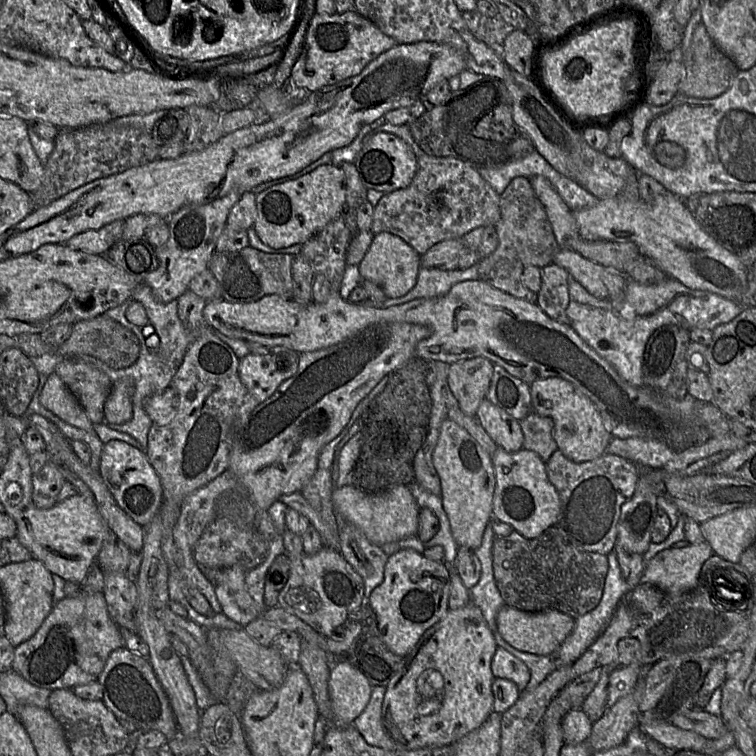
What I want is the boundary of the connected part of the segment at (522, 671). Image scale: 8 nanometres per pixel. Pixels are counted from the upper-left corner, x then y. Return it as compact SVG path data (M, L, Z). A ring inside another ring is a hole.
M499 646L491 661L491 671L495 678L513 681L520 691L530 680L530 670L526 664Z

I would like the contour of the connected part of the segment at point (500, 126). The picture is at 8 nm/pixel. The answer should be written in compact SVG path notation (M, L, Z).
M496 79L452 92L446 104L426 111L409 128L426 154L453 157L476 169L500 168L536 150L530 137L514 122L509 93L504 83Z

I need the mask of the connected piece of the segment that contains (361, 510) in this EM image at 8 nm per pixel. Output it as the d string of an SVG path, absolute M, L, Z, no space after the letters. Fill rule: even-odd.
M345 485L333 490L331 500L336 514L356 526L380 548L383 544L417 535L421 508L406 485L396 485L375 493Z

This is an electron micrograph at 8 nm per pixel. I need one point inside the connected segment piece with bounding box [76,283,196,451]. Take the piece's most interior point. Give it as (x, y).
(164, 340)

